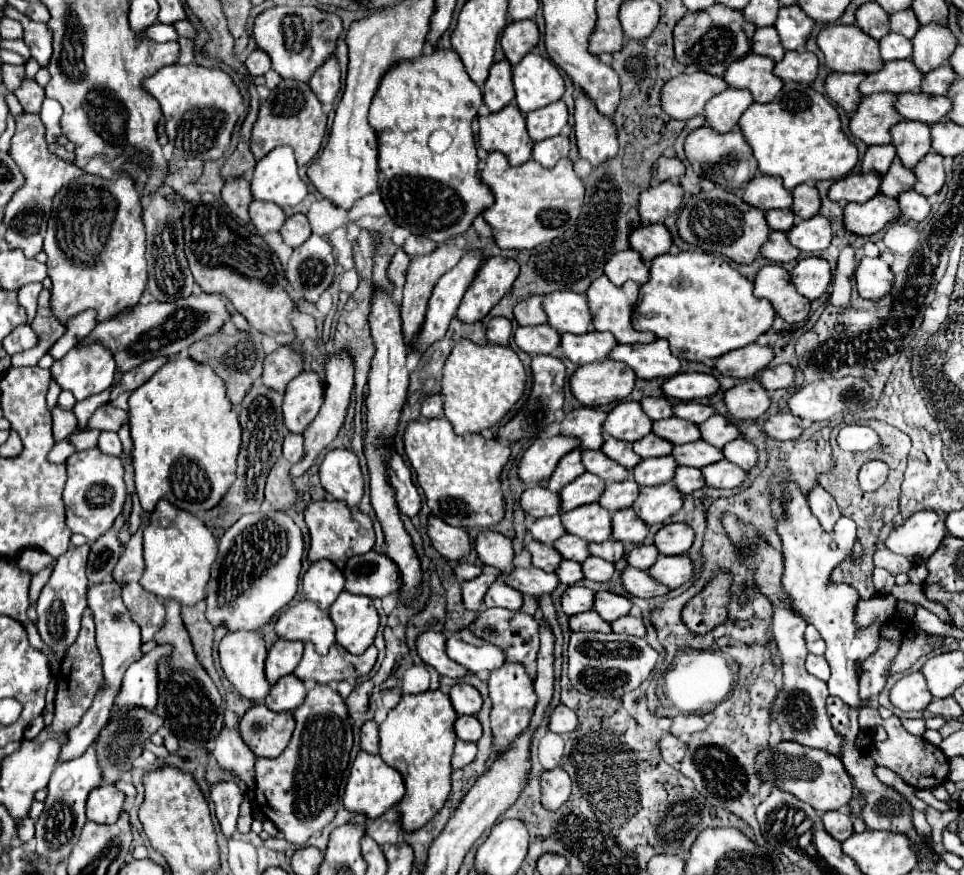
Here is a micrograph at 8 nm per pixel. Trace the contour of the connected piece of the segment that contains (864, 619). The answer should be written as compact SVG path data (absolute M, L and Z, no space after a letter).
M878 596L872 600L860 600L858 610L854 610L854 622L858 628L868 628L874 622L886 622L892 618L896 608L894 596Z

